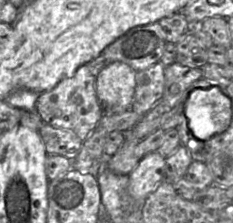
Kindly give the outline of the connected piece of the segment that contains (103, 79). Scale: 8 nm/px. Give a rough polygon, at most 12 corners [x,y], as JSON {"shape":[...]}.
{"shape":[[108,63],[96,79],[106,113],[122,113],[134,99],[137,72]]}

